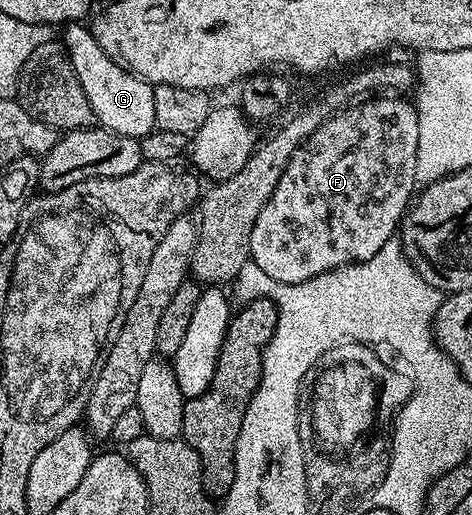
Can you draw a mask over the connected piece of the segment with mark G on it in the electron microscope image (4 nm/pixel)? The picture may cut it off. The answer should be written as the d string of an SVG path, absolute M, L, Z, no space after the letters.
M92 34L77 35L67 43L69 60L79 77L79 85L83 85L83 93L87 93L87 101L91 101L93 118L108 131L126 135L135 140L148 135L155 127L155 97L153 96L154 84L138 75L125 71L99 45Z

